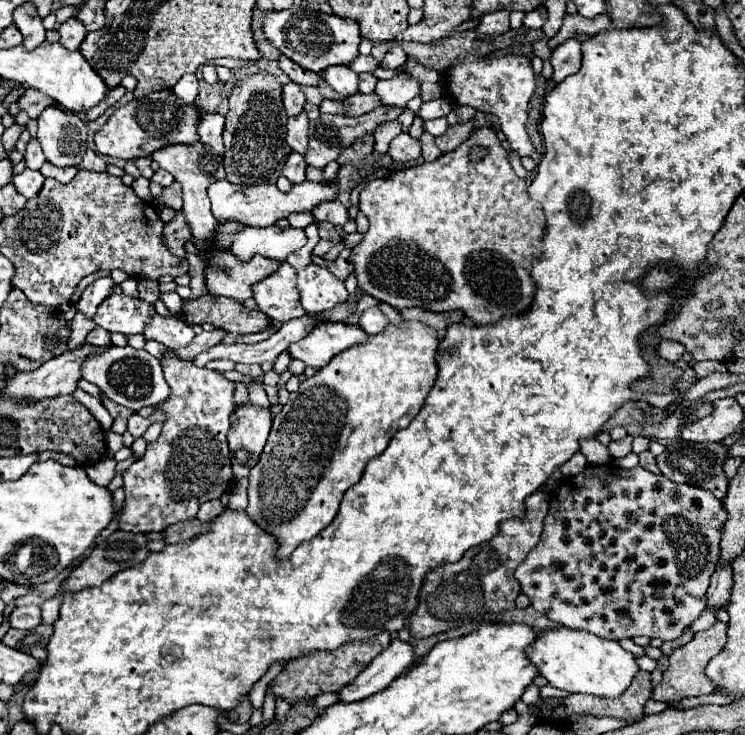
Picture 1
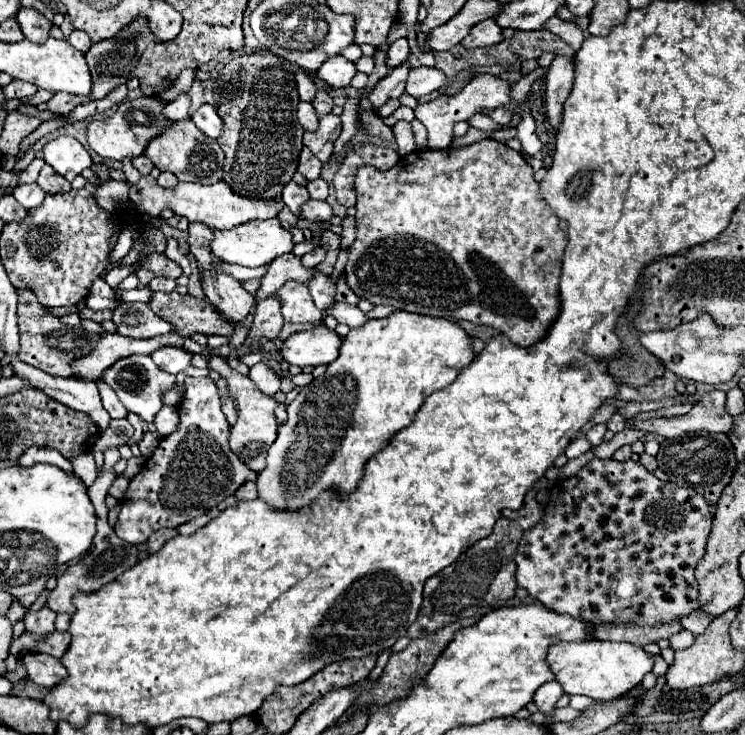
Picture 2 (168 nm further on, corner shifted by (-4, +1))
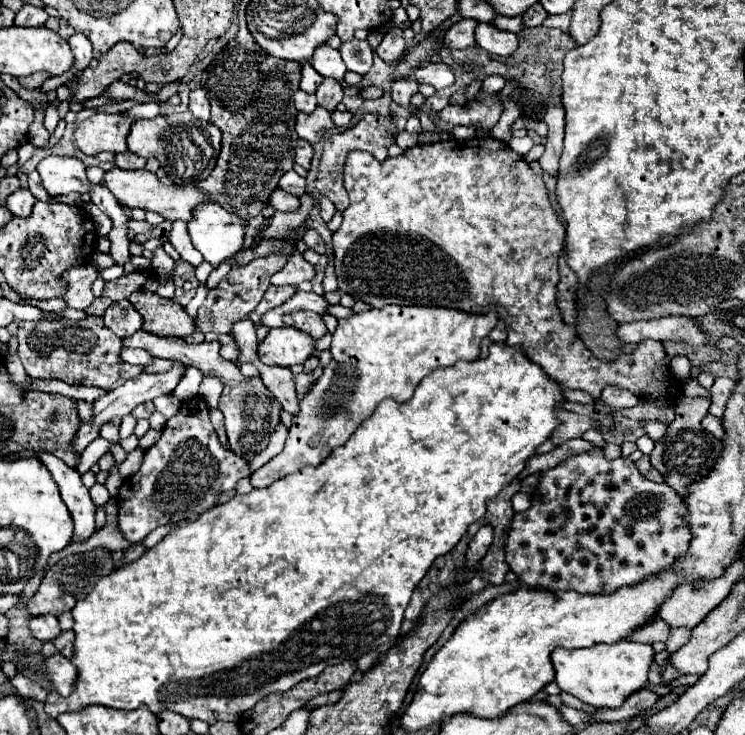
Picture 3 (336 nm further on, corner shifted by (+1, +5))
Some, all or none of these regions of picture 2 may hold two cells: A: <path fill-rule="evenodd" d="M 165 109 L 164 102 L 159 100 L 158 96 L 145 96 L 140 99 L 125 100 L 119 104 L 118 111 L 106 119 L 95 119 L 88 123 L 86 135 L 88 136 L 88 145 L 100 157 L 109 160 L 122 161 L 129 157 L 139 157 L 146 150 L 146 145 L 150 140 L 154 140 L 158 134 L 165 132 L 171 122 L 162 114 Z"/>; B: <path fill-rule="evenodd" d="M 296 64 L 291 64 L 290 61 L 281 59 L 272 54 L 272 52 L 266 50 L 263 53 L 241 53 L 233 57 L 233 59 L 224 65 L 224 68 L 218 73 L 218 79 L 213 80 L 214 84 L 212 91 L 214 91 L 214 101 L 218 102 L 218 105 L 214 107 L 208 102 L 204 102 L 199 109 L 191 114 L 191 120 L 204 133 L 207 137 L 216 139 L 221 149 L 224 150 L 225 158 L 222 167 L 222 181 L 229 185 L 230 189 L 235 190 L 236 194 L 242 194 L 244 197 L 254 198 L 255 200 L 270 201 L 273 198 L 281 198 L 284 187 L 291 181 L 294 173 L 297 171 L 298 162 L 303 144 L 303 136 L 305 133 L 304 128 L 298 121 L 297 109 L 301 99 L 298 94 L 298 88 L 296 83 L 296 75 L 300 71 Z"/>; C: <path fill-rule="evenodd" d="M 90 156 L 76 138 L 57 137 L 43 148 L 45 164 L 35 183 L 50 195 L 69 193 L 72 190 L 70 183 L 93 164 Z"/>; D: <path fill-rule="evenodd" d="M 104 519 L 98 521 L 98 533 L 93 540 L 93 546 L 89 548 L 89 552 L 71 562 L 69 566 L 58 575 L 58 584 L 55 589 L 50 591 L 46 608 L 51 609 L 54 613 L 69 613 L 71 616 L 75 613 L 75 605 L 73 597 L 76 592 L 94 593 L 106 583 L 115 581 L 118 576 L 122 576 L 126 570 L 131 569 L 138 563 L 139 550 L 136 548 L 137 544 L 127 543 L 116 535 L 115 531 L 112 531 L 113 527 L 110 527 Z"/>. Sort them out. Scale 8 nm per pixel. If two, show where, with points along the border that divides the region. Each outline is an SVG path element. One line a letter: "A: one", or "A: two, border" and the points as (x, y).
A: one
B: two, border (216, 107), (215, 111), (222, 124), (217, 140)
C: two, border (45, 164), (55, 172), (58, 172), (69, 183)
D: one

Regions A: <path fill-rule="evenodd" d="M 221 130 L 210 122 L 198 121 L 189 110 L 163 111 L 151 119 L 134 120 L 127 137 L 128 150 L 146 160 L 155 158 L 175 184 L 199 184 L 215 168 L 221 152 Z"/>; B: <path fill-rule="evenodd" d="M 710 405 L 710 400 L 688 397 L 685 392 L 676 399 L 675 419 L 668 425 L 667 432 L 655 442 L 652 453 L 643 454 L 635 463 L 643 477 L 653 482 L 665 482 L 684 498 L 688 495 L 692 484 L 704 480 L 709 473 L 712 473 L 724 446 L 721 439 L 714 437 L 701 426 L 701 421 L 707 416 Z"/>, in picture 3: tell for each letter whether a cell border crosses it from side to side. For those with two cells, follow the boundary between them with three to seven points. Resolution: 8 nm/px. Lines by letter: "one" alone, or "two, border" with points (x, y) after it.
A: one
B: two, border (649, 455), (652, 466), (664, 481)

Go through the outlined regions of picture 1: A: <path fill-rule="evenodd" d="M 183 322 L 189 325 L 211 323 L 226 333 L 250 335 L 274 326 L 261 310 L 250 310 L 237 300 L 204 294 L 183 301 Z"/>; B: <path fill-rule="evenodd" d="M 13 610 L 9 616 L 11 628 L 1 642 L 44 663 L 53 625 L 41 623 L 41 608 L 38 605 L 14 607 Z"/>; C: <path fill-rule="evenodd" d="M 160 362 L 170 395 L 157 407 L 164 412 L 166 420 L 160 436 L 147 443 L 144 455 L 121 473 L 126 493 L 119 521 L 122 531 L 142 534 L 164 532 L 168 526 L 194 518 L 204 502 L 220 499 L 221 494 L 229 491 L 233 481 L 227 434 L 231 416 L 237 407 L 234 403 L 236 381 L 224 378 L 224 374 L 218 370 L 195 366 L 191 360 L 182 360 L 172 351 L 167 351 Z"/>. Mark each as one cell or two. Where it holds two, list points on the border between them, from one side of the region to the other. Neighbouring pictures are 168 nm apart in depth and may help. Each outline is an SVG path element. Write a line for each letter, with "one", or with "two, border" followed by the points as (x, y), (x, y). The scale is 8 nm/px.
A: one
B: two, border (40, 623), (29, 629), (11, 628)
C: one

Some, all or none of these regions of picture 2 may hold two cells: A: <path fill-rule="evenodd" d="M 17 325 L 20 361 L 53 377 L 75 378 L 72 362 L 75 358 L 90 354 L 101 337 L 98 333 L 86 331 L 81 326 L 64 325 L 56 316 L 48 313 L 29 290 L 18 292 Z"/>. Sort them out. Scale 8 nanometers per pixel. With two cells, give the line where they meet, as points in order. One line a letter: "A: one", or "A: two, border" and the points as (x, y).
A: one

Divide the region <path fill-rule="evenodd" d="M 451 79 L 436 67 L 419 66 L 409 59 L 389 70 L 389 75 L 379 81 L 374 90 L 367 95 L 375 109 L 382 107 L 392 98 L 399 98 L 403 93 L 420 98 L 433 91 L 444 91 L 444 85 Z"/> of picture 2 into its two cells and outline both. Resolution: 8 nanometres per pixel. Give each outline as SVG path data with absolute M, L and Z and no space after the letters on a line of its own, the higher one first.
M412 59L404 61L395 69L389 70L389 75L375 85L374 90L367 95L367 98L376 110L382 107L386 101L399 98L405 93L407 74L410 74L414 64Z
M414 64L410 74L407 74L405 92L415 98L428 95L433 91L444 91L444 85L451 79L436 67L419 66Z

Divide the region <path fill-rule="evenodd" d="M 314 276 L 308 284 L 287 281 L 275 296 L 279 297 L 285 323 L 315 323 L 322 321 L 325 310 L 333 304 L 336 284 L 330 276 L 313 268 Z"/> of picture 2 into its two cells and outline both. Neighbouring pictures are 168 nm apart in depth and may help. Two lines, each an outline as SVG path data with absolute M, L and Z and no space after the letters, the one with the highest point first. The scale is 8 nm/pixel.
M313 268L314 276L308 282L308 290L314 305L320 311L325 312L329 308L330 304L333 304L334 295L336 294L336 284L330 278L330 276L323 275L318 269Z
M287 281L275 296L279 297L285 323L315 323L324 319L325 312L316 308L305 283Z

